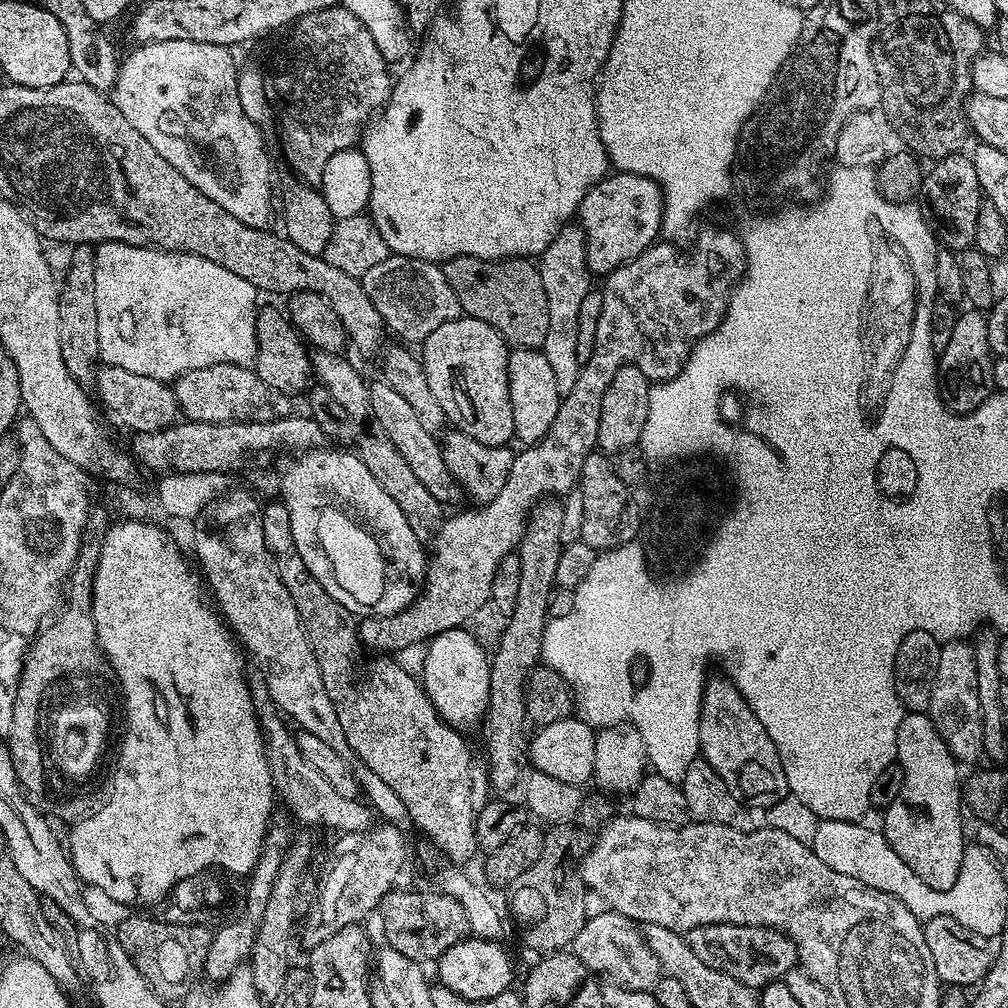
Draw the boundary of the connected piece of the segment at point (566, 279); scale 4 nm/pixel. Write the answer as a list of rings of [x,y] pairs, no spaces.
[[[572,222],[565,224],[550,246],[540,253],[538,267],[549,304],[549,325],[542,350],[546,354],[546,362],[550,362],[554,370],[554,382],[558,382],[558,390],[563,394],[574,390],[574,382],[578,382],[578,306],[593,287],[593,277],[589,273],[584,253],[583,230]]]

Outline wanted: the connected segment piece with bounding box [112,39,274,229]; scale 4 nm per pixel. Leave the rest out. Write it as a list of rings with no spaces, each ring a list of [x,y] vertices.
[[[188,39],[137,45],[121,61],[112,99],[118,110],[129,119],[130,126],[138,130],[146,142],[195,189],[202,191],[222,210],[229,211],[238,222],[252,229],[265,229],[272,210],[272,188],[274,192],[273,181],[272,184],[270,182],[270,160],[265,153],[261,127],[247,118],[239,101],[239,67],[230,52],[227,45],[190,42]]]

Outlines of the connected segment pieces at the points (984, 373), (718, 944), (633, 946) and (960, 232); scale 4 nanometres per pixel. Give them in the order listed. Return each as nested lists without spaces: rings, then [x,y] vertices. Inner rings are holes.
[[[979,309],[966,310],[957,315],[949,345],[937,357],[938,392],[947,409],[958,414],[974,411],[984,404],[994,391],[992,385],[994,367],[988,342],[987,317]]]
[[[699,924],[683,933],[683,938],[706,966],[714,966],[714,970],[730,974],[730,978],[738,978],[738,982],[757,990],[775,980],[783,980],[786,973],[798,964],[794,942],[777,928],[749,924]]]
[[[621,912],[593,913],[578,932],[570,950],[595,975],[600,976],[600,968],[612,968],[612,972],[616,972],[615,983],[623,984],[630,992],[652,991],[662,974],[658,958],[654,958],[654,950],[644,944],[637,921]]]
[[[957,154],[955,156],[943,156],[935,161],[927,169],[922,189],[922,200],[927,211],[944,220],[944,224],[936,224],[934,231],[937,241],[943,247],[957,254],[965,252],[973,247],[976,242],[976,231],[978,230],[978,210],[982,203],[982,193],[978,174],[974,171],[974,162],[971,155]]]

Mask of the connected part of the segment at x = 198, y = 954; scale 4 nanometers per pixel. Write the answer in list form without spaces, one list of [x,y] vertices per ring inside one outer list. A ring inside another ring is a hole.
[[[128,916],[114,928],[114,934],[118,942],[122,942],[122,950],[130,954],[130,962],[138,966],[138,974],[150,982],[154,994],[166,1002],[180,1002],[193,991],[195,984],[192,983],[201,979],[214,932],[206,925],[182,926],[167,924],[162,918],[151,920],[148,916]]]

